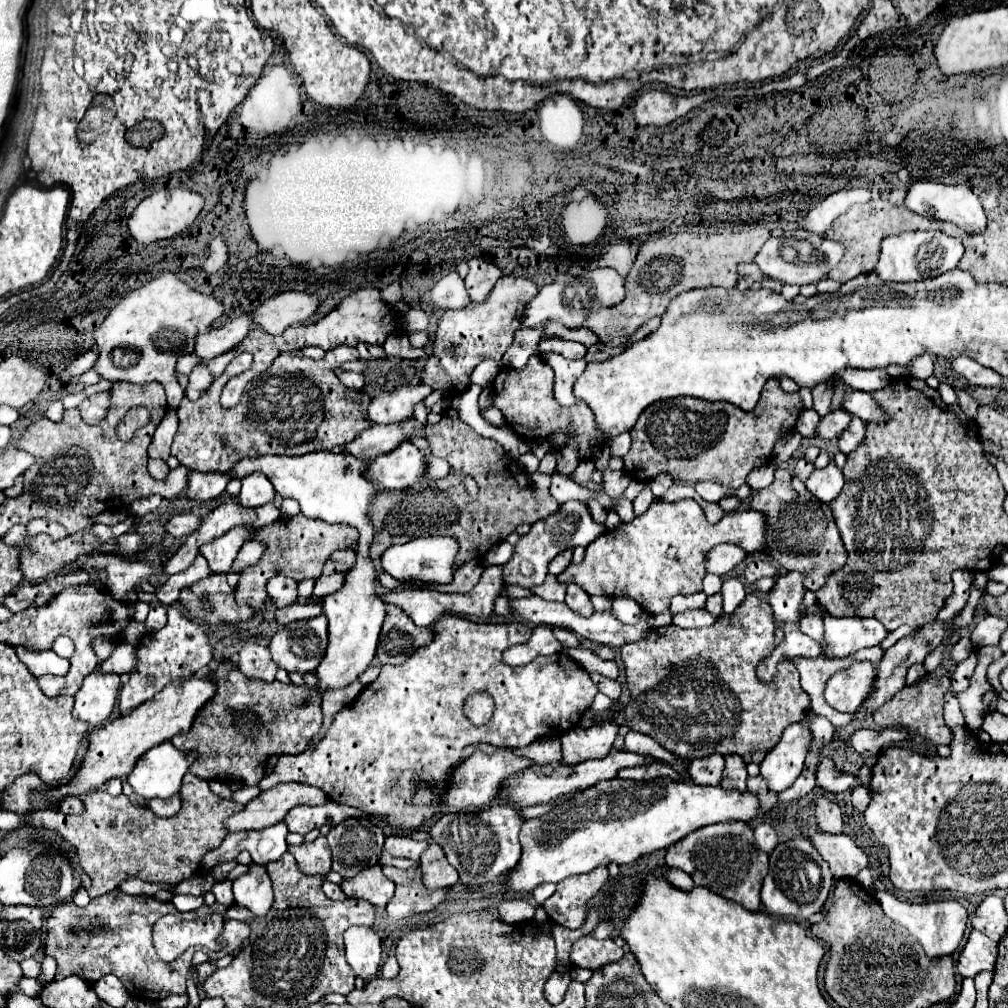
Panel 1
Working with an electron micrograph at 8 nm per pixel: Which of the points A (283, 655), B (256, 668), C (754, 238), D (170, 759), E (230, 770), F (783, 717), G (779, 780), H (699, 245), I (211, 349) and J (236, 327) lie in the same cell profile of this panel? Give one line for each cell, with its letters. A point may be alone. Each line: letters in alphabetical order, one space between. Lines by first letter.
A
B
C H
D
E
F
G
I J

